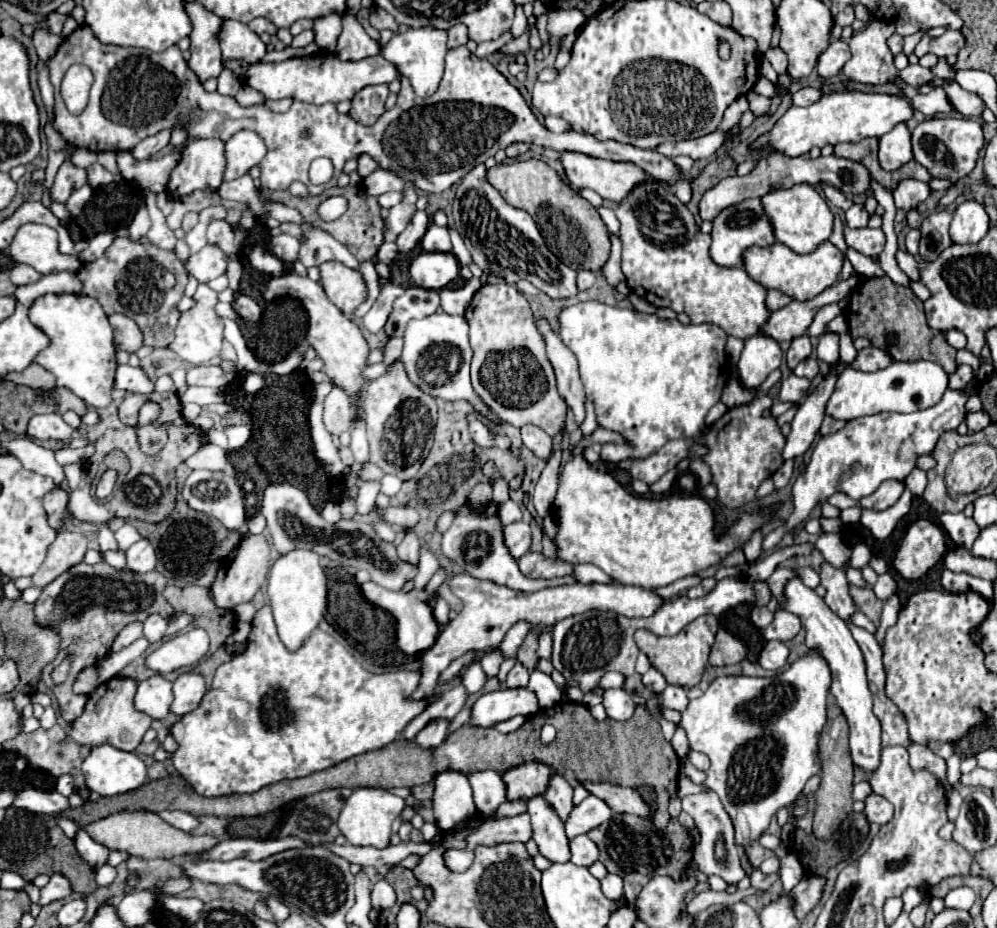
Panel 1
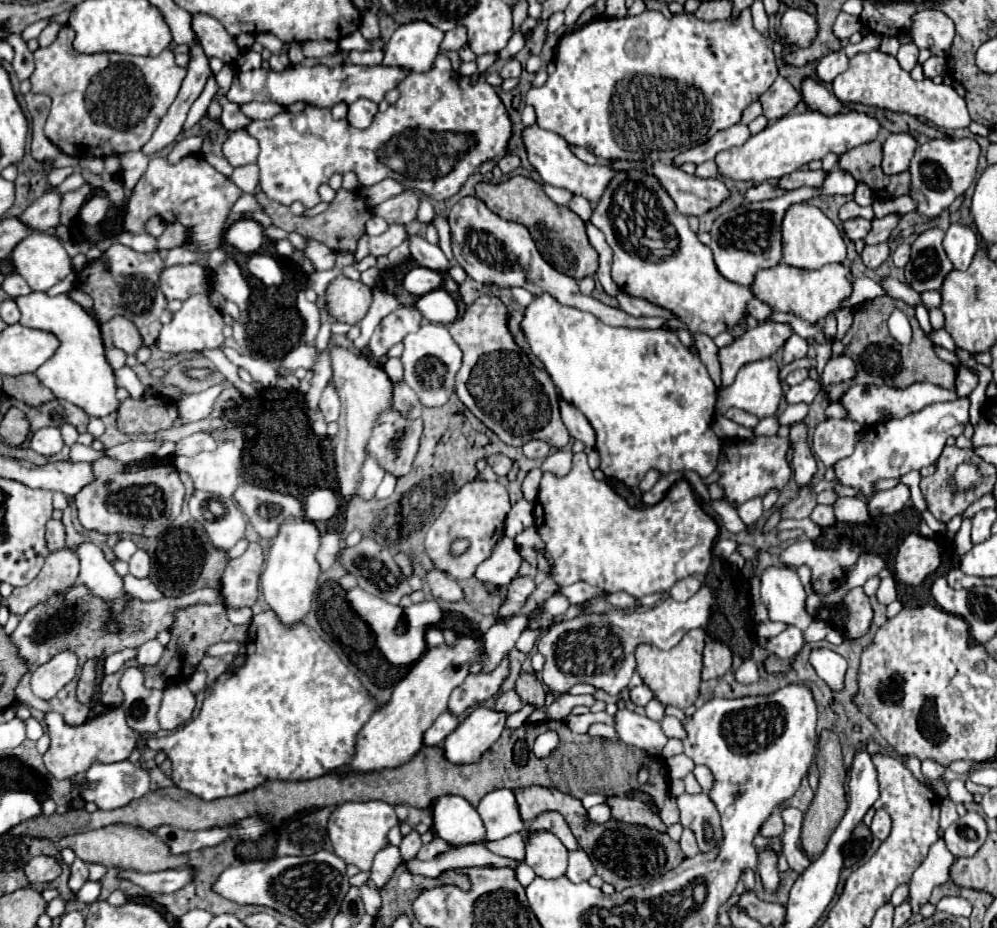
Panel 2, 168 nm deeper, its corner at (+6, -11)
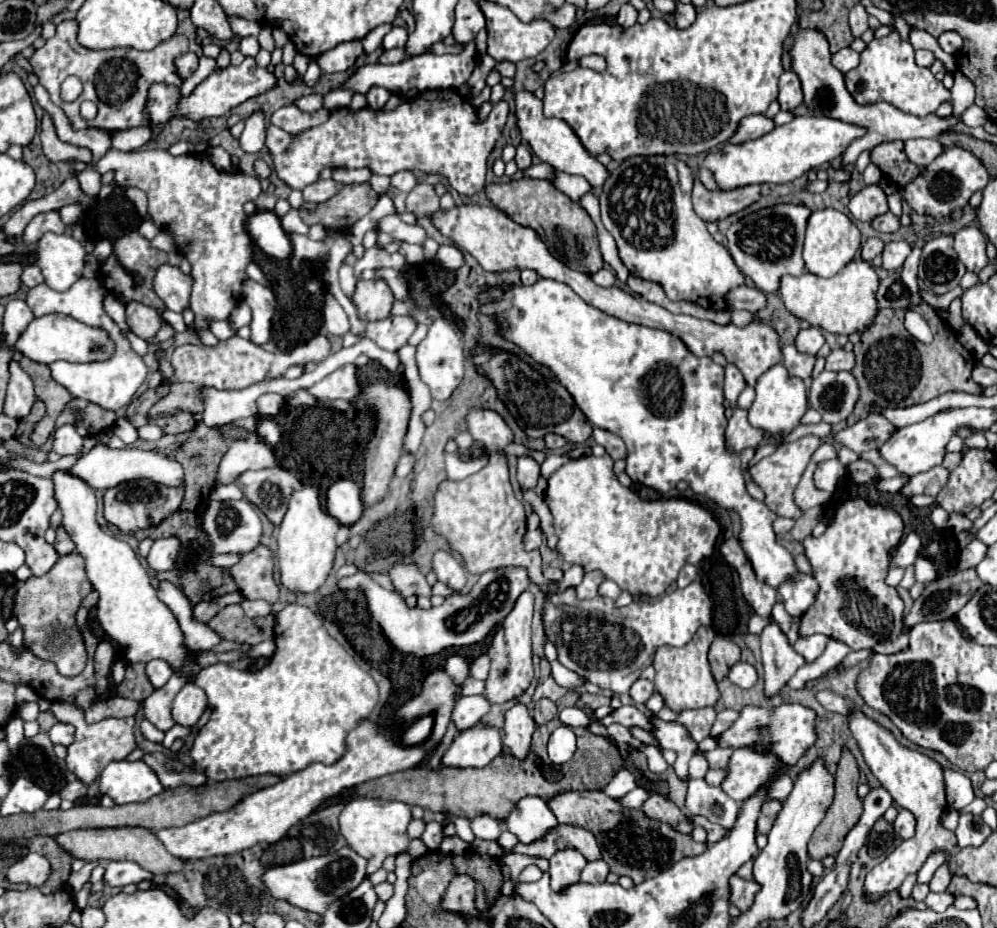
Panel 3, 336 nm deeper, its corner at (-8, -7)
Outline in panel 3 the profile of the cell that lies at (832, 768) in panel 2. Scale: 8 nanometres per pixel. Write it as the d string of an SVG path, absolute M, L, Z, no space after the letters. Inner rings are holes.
M843 749L843 757L841 757L837 773L835 773L835 799L833 799L833 805L829 807L825 819L819 823L819 827L815 829L815 833L809 841L809 857L811 859L821 861L827 855L837 855L839 849L843 847L843 839L847 837L847 831L851 831L851 827L855 827L855 823L859 821L859 815L863 813L863 803L857 795L857 783L859 783L859 769L857 769L855 757L851 755L849 749Z

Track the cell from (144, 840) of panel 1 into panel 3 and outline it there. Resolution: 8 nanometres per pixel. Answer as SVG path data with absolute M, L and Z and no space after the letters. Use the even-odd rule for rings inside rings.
M117 827L117 829L85 829L85 831L67 831L55 837L59 847L67 851L75 859L83 861L99 861L99 859L111 859L111 861L135 861L139 867L153 875L167 875L177 873L185 867L185 863L177 857L173 857L163 843L147 829L143 827Z

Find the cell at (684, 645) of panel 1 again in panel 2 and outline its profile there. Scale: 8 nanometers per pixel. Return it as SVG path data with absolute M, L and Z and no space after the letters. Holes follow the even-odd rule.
M693 629L681 639L681 643L677 643L669 651L663 651L663 649L657 649L651 645L639 645L635 649L637 673L641 675L643 683L653 689L655 697L663 705L675 705L679 709L685 709L695 703L695 699L699 695L699 683L701 683L705 637L707 637L707 633L703 629Z

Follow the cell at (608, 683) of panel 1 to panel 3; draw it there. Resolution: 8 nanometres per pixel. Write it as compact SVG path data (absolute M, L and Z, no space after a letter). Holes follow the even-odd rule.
M557 659L551 663L551 675L553 675L553 679L555 679L561 687L567 687L567 689L573 689L573 687L577 687L577 685L583 683L583 679L581 679L577 673L569 671L567 667L563 667Z

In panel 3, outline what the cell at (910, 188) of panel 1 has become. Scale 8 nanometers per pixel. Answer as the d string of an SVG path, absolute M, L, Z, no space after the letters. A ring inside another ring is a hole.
M867 239L865 243L863 243L863 247L861 247L861 259L863 261L873 261L873 257L877 257L877 255L881 255L881 251L883 251L883 241L881 239Z

